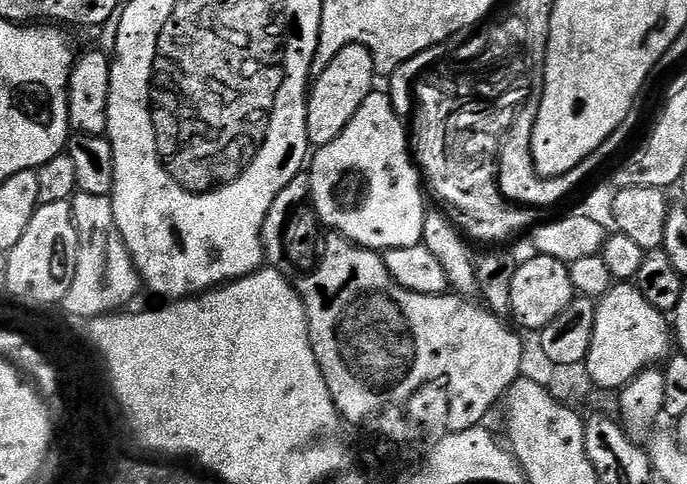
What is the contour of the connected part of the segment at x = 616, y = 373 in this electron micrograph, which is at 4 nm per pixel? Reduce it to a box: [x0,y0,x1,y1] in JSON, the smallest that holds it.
[586,283,670,390]

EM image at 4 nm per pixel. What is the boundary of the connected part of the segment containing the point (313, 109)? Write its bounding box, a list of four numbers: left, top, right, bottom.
[308,44,378,146]

